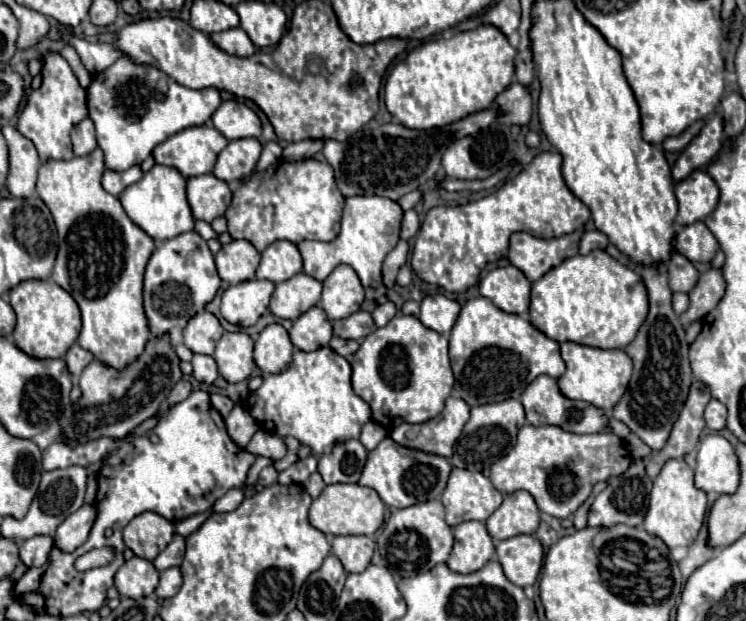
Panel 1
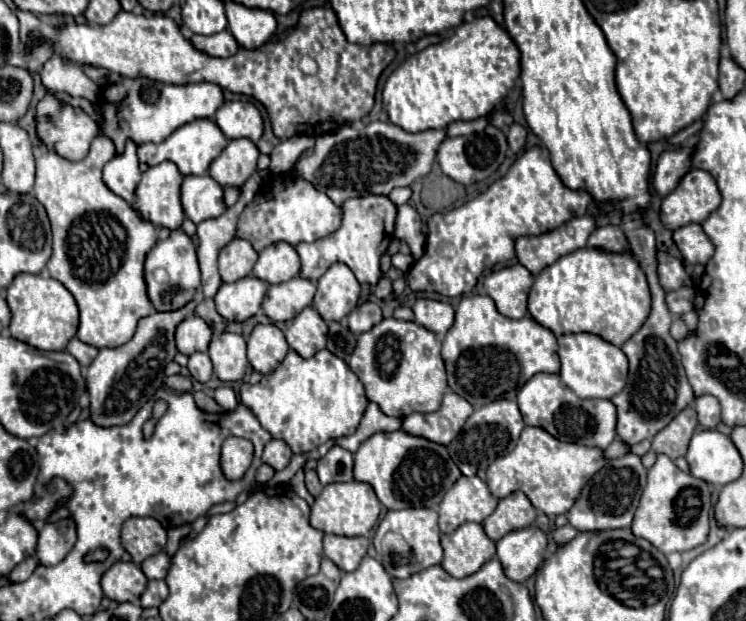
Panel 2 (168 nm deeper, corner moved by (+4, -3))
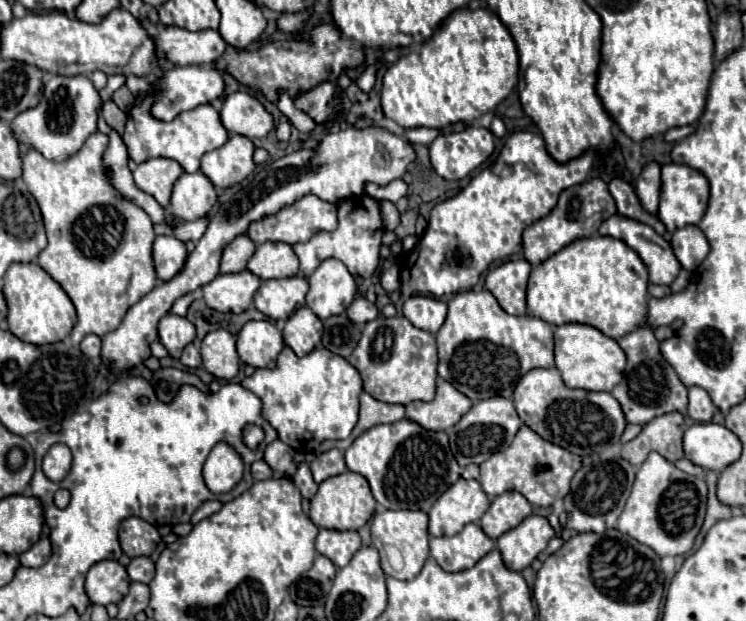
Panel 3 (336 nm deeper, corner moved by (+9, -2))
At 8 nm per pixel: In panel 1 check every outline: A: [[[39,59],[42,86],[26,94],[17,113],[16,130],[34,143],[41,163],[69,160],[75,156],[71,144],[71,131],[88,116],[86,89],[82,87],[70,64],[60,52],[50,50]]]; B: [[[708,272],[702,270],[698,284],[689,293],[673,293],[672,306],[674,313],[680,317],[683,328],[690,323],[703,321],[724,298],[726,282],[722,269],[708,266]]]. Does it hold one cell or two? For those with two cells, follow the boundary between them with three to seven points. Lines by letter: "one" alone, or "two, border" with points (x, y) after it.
A: one
B: two, border (689, 293), (689, 305), (678, 316)

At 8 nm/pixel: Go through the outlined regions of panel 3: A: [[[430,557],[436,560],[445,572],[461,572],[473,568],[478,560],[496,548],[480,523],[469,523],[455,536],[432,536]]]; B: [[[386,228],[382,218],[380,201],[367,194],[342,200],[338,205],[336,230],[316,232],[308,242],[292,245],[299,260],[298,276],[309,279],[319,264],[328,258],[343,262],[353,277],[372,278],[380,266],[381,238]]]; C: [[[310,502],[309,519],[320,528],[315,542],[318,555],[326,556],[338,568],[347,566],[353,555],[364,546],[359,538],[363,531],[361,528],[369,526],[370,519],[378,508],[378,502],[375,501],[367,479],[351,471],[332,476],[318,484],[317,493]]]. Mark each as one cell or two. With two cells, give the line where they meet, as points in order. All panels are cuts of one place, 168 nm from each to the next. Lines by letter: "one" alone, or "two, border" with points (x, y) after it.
A: one
B: one
C: two, border (320, 529), (357, 530), (360, 532)

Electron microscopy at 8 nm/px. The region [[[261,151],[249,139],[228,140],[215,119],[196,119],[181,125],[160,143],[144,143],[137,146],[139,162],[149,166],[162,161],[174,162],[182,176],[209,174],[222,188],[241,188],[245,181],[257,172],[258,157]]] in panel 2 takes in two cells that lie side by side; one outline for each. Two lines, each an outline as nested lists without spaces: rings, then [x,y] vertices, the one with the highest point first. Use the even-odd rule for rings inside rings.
[[[196,119],[181,125],[160,143],[144,143],[137,146],[139,162],[149,166],[158,165],[162,161],[174,162],[182,176],[207,174],[208,168],[220,152],[228,146],[229,140],[221,132],[215,119]]]
[[[249,139],[229,140],[228,146],[212,161],[207,174],[219,182],[222,188],[241,188],[245,181],[257,172],[261,151]]]

